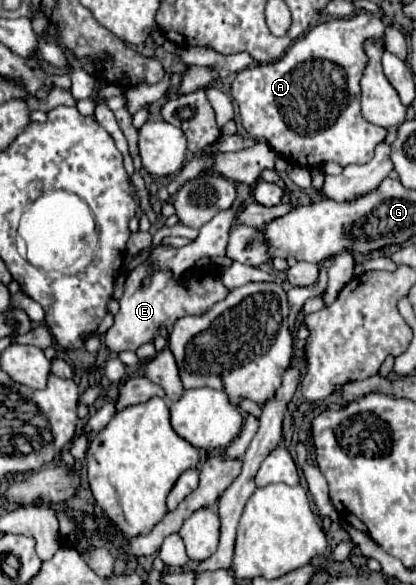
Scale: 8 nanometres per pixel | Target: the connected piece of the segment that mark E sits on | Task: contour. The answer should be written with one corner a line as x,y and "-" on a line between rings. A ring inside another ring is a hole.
153,264
137,266
125,282
125,294
119,300
119,312
115,314
115,324
105,334
105,344
111,352
119,354
123,350
137,350
141,344
153,342
159,336
159,328
173,326
183,316
205,314
213,304
223,300
229,288
221,282
221,270
213,264
203,268
191,268
187,274
175,276
169,270
155,268
-
151,274
151,284
141,288
141,280

